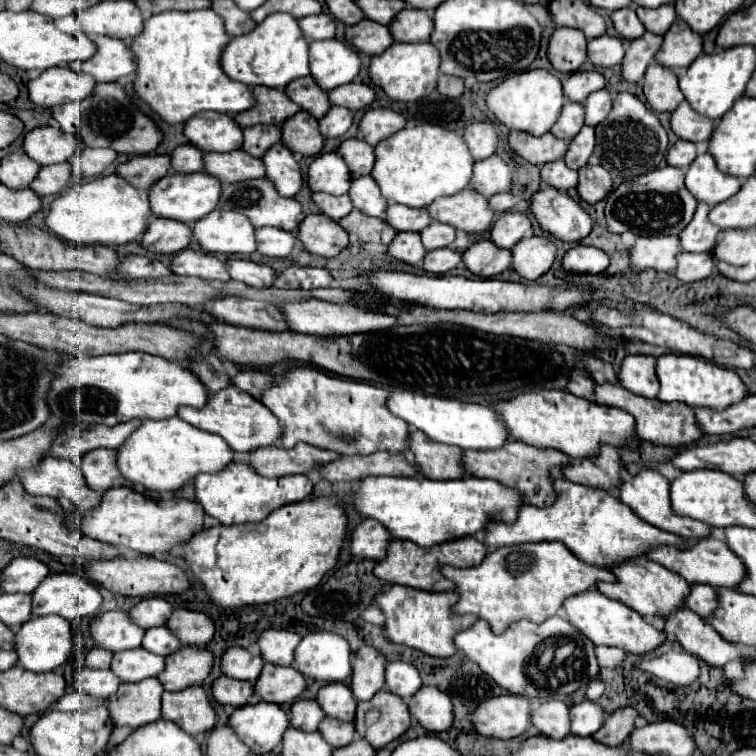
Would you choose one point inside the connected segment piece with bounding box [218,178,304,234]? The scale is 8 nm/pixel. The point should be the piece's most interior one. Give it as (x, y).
(258, 200)

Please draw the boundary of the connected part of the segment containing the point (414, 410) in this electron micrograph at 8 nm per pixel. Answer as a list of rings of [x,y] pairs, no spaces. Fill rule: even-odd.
[[[396,390],[388,400],[390,412],[408,422],[410,428],[422,430],[436,442],[460,446],[462,450],[498,450],[510,440],[510,432],[504,420],[494,412],[492,406],[462,402],[454,398],[440,398],[430,394],[420,394],[412,390]]]

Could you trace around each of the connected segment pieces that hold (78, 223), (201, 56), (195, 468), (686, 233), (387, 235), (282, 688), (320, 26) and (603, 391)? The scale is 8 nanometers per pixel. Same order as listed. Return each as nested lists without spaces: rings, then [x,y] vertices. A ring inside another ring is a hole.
[[[116,174],[100,176],[86,184],[74,184],[64,194],[56,196],[50,204],[50,212],[44,222],[50,232],[60,236],[62,240],[84,246],[84,244],[104,244],[104,246],[120,246],[132,240],[138,240],[146,230],[148,220],[152,218],[148,192],[136,190]]]
[[[166,10],[146,18],[142,32],[128,42],[128,48],[136,62],[136,78],[134,78],[136,96],[142,102],[146,102],[168,124],[184,124],[190,116],[204,110],[214,110],[232,116],[244,112],[254,102],[254,96],[250,96],[250,88],[246,84],[230,80],[220,68],[220,54],[222,48],[228,44],[228,40],[230,36],[226,36],[222,18],[216,16],[212,10],[194,10],[194,12]]]
[[[164,418],[164,420],[144,420],[144,424],[124,442],[122,448],[118,448],[118,468],[122,476],[128,482],[140,484],[154,492],[176,492],[180,490],[188,480],[192,480],[200,472],[222,472],[226,464],[232,464],[234,450],[220,438],[218,434],[208,434],[200,428],[190,426],[182,418]]]
[[[698,204],[692,222],[678,236],[682,252],[710,252],[712,250],[720,228],[710,224],[708,212],[710,212],[708,204]]]
[[[350,212],[348,216],[340,218],[338,224],[354,238],[358,238],[360,242],[380,242],[380,244],[390,244],[390,240],[394,240],[396,232],[394,228],[390,228],[384,220],[380,218],[370,218],[370,216],[362,216],[358,212]]]
[[[264,664],[262,674],[254,682],[254,694],[264,702],[294,702],[306,690],[306,678],[292,666]]]
[[[316,14],[316,16],[306,16],[298,20],[298,26],[306,40],[326,40],[334,38],[336,32],[336,22],[330,14]]]
[[[618,384],[596,386],[596,402],[626,410],[632,416],[636,416],[636,432],[644,442],[680,448],[706,436],[706,432],[702,432],[702,428],[698,426],[694,410],[688,404],[662,404],[660,400],[650,400],[634,392],[628,392],[624,386],[618,386]]]

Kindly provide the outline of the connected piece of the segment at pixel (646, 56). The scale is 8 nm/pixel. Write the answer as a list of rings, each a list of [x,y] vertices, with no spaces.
[[[650,32],[632,40],[622,60],[622,78],[626,82],[640,82],[644,78],[648,64],[654,60],[654,52],[658,52],[660,44],[662,36]]]

